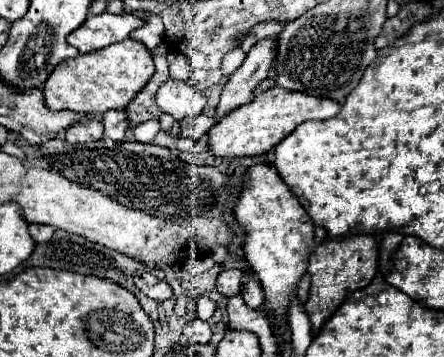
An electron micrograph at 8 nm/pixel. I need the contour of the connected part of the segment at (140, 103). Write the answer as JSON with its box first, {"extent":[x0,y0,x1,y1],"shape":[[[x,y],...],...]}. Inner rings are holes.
{"extent":[125,56,167,130],"shape":[[[155,56],[153,60],[155,60],[155,74],[151,76],[149,84],[125,108],[131,130],[141,122],[147,122],[151,118],[159,118],[159,114],[161,114],[159,108],[155,106],[155,94],[159,88],[159,68],[167,68],[167,60],[163,56]]]}

